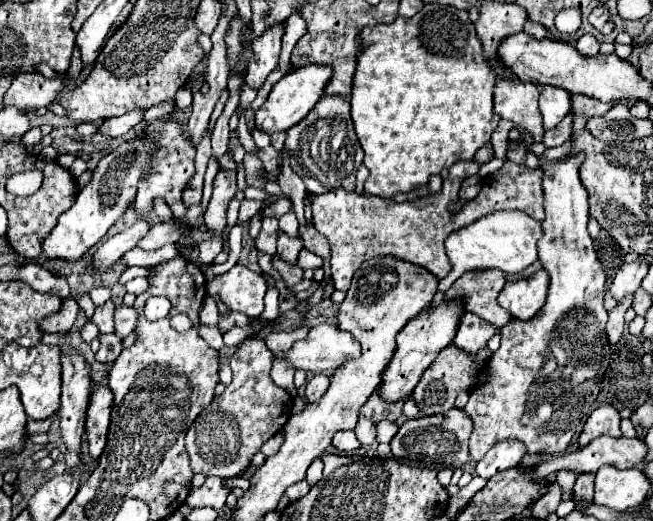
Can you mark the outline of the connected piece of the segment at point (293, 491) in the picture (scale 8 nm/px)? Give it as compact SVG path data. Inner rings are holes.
M302 480L302 482L294 484L294 486L290 486L290 488L286 490L286 496L288 496L288 498L294 502L294 500L298 500L298 498L306 496L306 494L308 494L308 490L310 490L308 482L306 482L306 480Z

